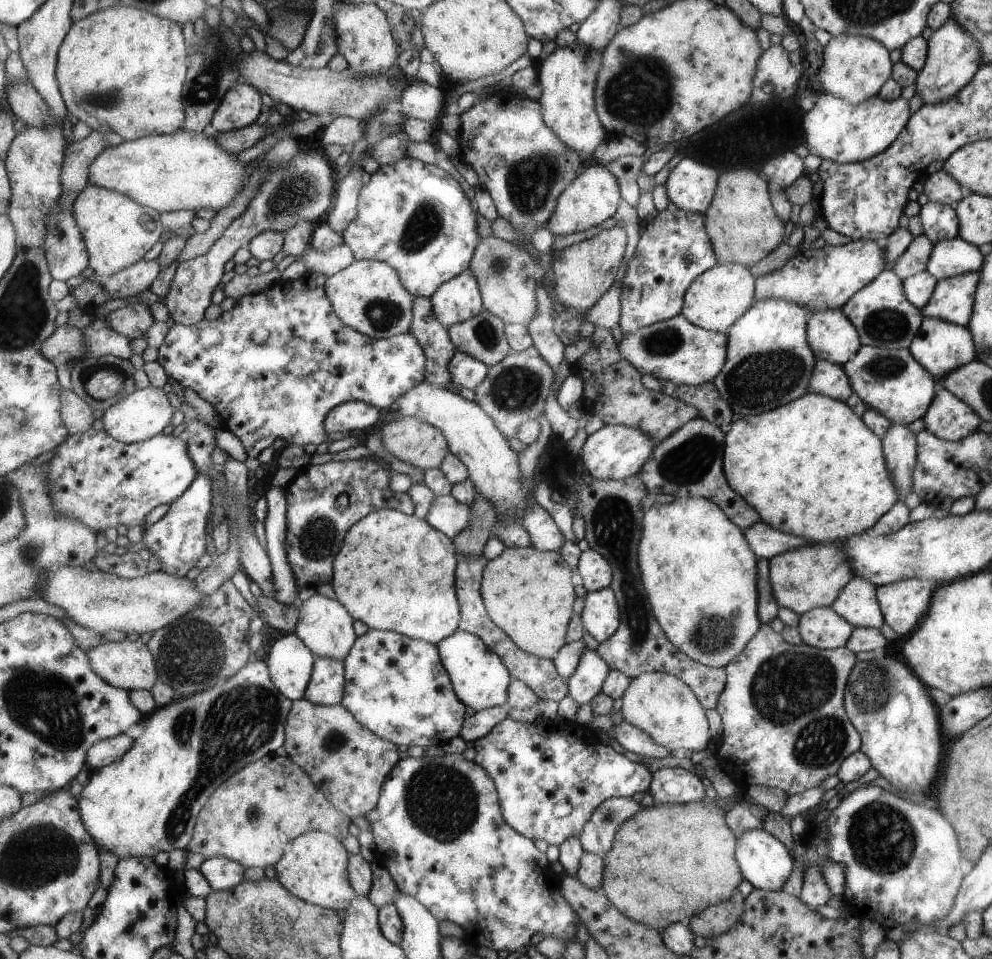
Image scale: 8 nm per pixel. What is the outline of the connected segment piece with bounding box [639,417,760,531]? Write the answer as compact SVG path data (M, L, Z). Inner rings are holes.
M695 418L695 420L683 426L681 430L677 430L677 433L669 436L667 440L657 446L649 462L645 462L645 466L641 468L639 478L647 484L648 493L654 495L672 495L675 498L699 496L712 499L721 506L721 511L732 520L732 523L735 523L737 527L744 531L756 525L760 519L757 512L736 491L729 487L728 480L725 479L723 466L724 436L725 434L721 432L719 426L708 422L705 418Z

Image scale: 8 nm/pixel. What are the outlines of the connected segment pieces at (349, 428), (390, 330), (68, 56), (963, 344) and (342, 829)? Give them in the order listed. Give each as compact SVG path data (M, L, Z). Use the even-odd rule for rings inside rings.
M361 400L348 401L333 408L326 419L326 432L353 432L365 430L377 424L381 418L381 410L373 404Z
M356 260L348 268L329 277L324 288L345 326L373 339L392 338L410 332L416 297L405 290L401 276L387 262Z
M117 4L117 6L105 8L105 10L97 10L89 16L85 16L81 21L74 21L72 30L69 30L68 38L65 38L64 45L61 46L56 74L60 83L61 94L70 111L70 117L72 117L72 120L86 123L94 131L117 133L125 141L133 141L150 135L177 133L184 128L185 120L188 117L187 104L184 103L184 91L188 82L188 56L183 26L179 22L173 22L173 20L163 18L159 14L153 14L149 10L140 10L125 4Z
M923 317L920 331L913 338L912 345L908 347L913 359L927 370L932 378L941 380L945 374L952 373L957 366L964 366L967 362L976 359L975 344L972 342L971 332L967 326L958 326L951 322L945 322L941 318Z
M271 754L249 764L245 770L237 772L213 794L212 798L209 798L208 805L201 810L192 842L189 842L186 852L200 854L205 859L223 856L239 862L246 870L253 867L265 869L269 866L275 867L281 858L285 857L290 843L305 832L325 832L342 841L350 836L351 823L351 818L329 802L324 792L316 786L299 764L288 756Z

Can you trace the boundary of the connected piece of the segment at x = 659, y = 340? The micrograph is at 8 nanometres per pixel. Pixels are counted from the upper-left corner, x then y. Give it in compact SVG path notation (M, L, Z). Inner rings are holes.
M683 312L677 317L637 330L637 334L624 334L620 344L624 358L633 364L643 375L648 374L657 380L675 382L679 385L694 385L714 382L721 374L727 361L728 336L723 332L714 332L696 326Z

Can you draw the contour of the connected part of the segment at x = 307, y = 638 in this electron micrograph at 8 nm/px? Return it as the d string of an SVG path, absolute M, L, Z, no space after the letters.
M317 593L301 603L300 607L299 624L295 628L295 634L316 656L346 660L358 638L353 628L355 620L349 614L348 608L337 599L331 600Z

